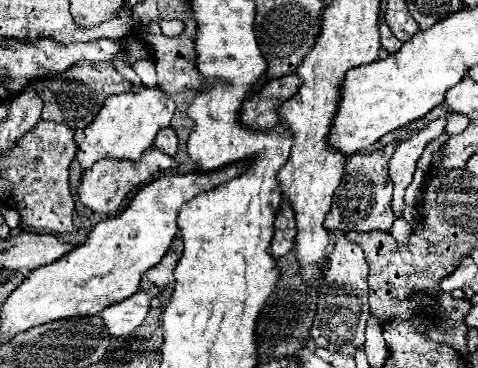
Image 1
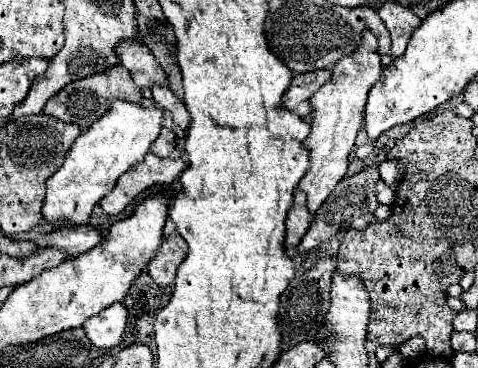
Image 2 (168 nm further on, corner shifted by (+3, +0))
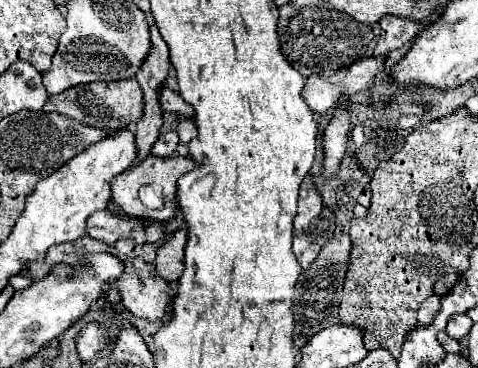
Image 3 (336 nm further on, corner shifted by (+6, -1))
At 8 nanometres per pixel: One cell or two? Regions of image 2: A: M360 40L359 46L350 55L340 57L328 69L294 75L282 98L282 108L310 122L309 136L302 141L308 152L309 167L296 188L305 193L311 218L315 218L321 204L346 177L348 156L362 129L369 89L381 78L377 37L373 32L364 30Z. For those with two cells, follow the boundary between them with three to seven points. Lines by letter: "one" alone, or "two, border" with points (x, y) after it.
A: two, border (328, 69), (329, 77), (308, 99), (311, 110), (309, 118)

